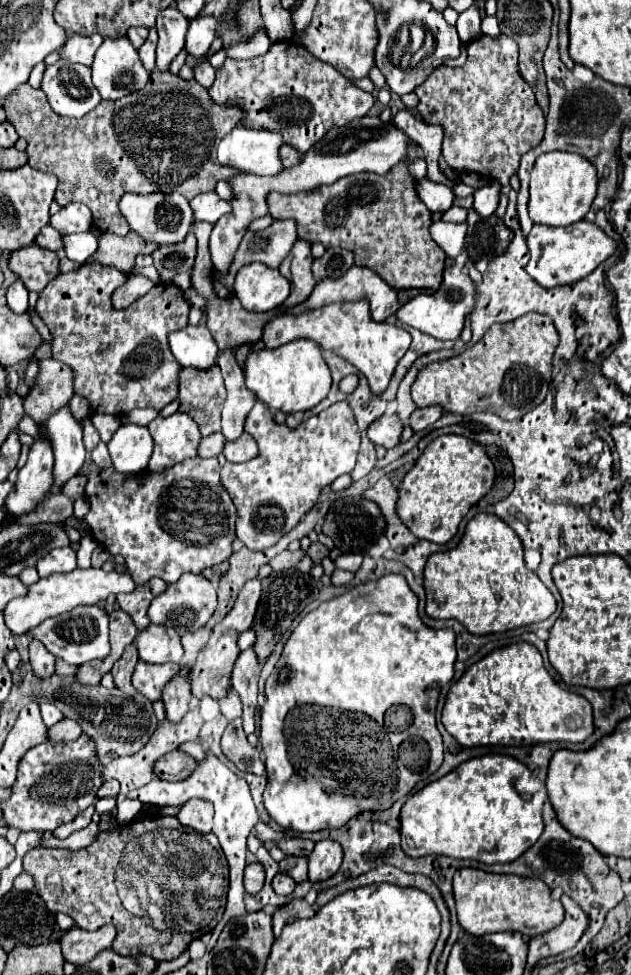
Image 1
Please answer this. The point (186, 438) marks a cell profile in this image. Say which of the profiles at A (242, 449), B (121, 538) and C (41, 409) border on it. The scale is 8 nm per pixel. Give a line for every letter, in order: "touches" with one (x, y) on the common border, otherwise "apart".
A: apart
B: touches (171, 466)
C: apart

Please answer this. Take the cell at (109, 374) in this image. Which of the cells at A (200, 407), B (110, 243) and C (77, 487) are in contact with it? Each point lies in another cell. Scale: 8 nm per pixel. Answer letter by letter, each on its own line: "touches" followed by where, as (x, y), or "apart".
A: touches (178, 383)
B: touches (108, 265)
C: apart

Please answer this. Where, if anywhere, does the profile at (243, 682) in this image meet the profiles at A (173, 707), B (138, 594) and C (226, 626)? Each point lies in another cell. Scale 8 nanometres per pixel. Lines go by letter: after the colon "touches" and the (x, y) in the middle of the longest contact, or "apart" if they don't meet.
A: apart
B: apart
C: touches (233, 668)

